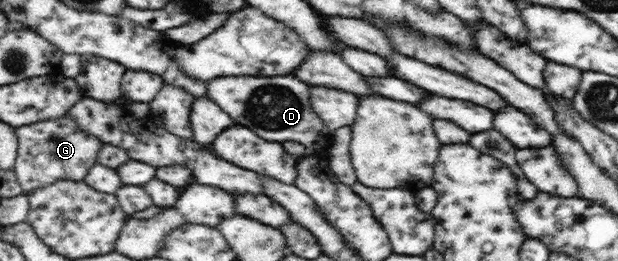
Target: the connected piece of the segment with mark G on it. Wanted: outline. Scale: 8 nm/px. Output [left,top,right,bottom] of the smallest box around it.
[17,117,104,193]

